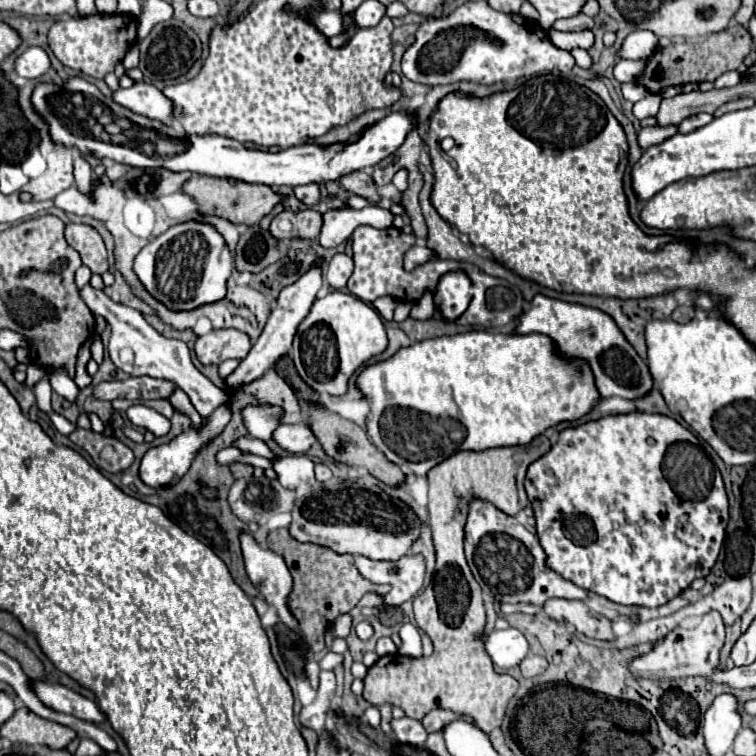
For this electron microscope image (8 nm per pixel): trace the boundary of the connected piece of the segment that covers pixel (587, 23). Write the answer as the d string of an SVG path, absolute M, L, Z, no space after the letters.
M583 13L571 17L571 19L559 19L553 29L557 31L583 31L583 29L593 29L595 27L595 21L593 17L587 17Z

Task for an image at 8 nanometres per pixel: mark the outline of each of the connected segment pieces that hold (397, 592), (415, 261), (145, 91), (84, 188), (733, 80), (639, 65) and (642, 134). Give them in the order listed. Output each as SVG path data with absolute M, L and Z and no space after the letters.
M403 555L399 561L373 561L367 557L355 557L355 567L367 581L391 585L391 591L385 595L387 605L401 605L413 599L423 587L423 555Z
M415 245L405 253L405 269L413 271L415 267L419 267L419 265L423 265L427 261L433 261L433 259L437 259L435 251L431 251L429 247L417 247Z
M133 83L129 89L117 89L113 91L113 101L149 119L157 119L167 125L171 123L173 103L153 85Z
M81 155L75 159L75 187L79 189L79 193L87 193L91 189L91 181L93 181L93 171Z
M729 71L729 73L723 73L719 79L713 81L715 89L723 89L723 87L733 87L741 81L741 75L737 71Z
M621 59L621 61L615 65L615 79L621 81L621 83L635 81L643 71L645 71L645 59L639 59L639 61Z
M669 125L669 127L645 127L637 133L637 143L641 149L647 149L651 145L657 145L657 143L663 143L665 139L673 137L677 133L677 127Z

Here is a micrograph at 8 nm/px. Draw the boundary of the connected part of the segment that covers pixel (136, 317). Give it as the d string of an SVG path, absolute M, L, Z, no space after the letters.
M89 283L81 289L81 297L87 303L87 307L93 311L93 315L101 315L111 325L111 339L109 339L109 355L117 369L125 371L131 377L155 377L155 379L169 379L175 383L175 387L183 389L199 415L207 419L221 403L227 401L227 395L223 389L217 389L205 375L201 375L195 365L191 363L189 349L179 339L167 339L161 333L157 333L145 317L131 307L125 307L121 303L115 303L109 299L103 291L93 289Z

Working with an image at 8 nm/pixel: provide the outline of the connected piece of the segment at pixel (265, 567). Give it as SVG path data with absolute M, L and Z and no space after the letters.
M249 533L241 535L241 549L245 559L245 571L251 583L259 589L265 601L277 609L279 619L287 627L297 629L299 623L287 607L287 595L291 593L293 579L283 557L269 549L261 549Z

